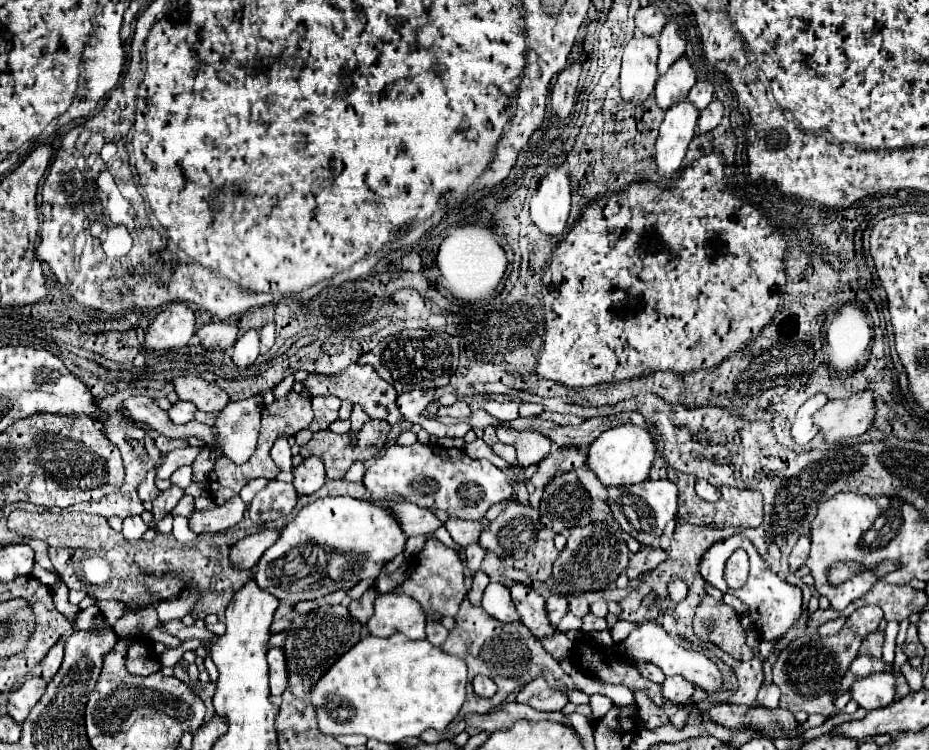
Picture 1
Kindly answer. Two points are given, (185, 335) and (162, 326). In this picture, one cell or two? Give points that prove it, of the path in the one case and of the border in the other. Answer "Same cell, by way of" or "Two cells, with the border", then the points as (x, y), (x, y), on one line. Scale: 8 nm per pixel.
Same cell, by way of (172, 336)

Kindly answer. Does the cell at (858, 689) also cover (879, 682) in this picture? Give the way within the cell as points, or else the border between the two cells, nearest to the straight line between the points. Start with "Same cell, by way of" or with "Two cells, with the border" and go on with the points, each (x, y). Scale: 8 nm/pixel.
Same cell, by way of (868, 689)

